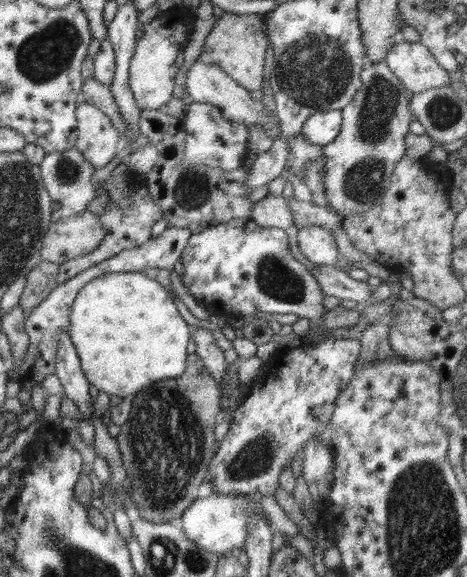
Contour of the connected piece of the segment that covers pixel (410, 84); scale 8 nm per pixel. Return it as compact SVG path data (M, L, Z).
M420 41L395 44L384 58L389 70L408 91L422 93L448 85L448 72Z

